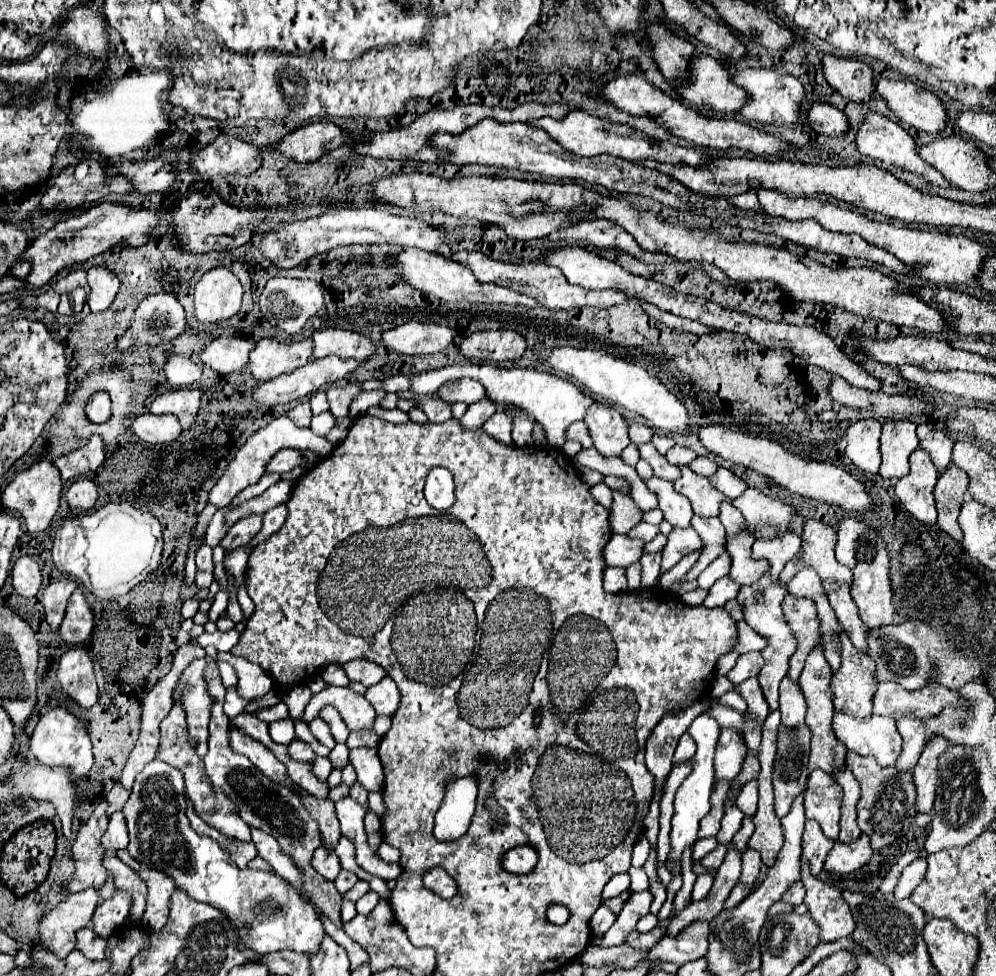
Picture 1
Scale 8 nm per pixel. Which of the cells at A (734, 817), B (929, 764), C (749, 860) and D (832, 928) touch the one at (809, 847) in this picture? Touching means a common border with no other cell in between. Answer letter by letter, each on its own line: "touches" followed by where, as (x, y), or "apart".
A: apart
B: apart
C: apart
D: touches (809, 868)

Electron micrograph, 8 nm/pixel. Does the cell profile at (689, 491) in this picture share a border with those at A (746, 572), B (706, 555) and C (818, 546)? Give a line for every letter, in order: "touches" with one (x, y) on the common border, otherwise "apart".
A: touches (720, 506)
B: touches (704, 516)
C: apart

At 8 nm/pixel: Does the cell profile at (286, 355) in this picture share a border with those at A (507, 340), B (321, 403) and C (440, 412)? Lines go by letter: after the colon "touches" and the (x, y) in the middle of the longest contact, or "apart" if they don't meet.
A: apart
B: apart
C: apart

